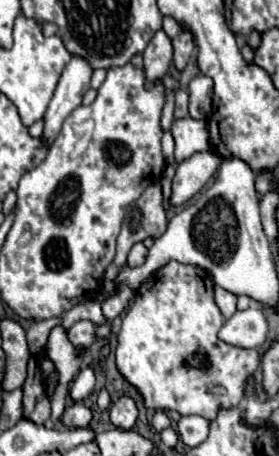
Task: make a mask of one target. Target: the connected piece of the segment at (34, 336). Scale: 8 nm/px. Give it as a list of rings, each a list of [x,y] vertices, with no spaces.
[[[50,318],[50,320],[38,320],[38,322],[32,322],[30,328],[28,328],[28,346],[30,346],[30,352],[32,354],[42,354],[44,348],[46,348],[46,342],[48,342],[48,334],[54,326],[60,324],[60,318]]]

